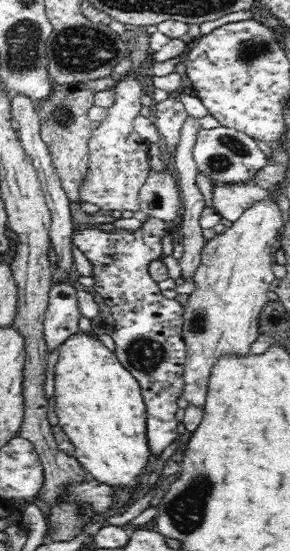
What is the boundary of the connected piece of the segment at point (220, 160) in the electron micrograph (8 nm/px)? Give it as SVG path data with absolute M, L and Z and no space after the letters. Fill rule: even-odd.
M201 128L195 136L193 159L202 173L212 183L212 186L243 186L247 182L257 179L259 170L268 163L267 156L259 148L259 143L242 132L225 128Z

